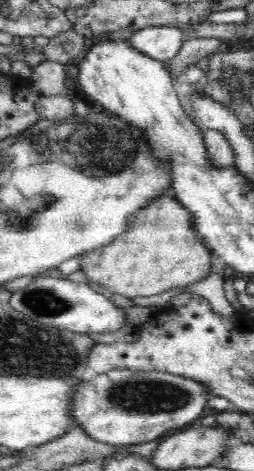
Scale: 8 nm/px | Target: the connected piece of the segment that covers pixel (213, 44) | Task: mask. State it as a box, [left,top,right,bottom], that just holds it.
[168,37,221,78]

